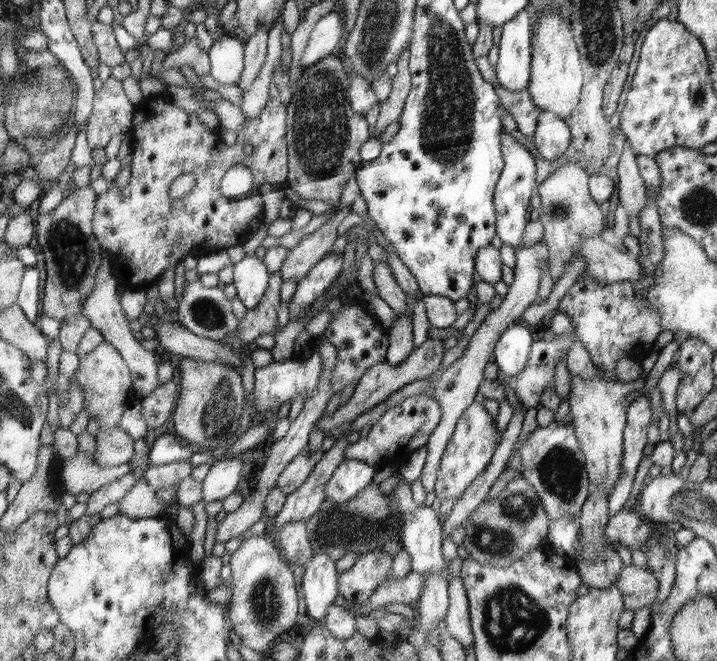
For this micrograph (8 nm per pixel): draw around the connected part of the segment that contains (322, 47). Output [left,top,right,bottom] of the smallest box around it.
[300,11,346,71]

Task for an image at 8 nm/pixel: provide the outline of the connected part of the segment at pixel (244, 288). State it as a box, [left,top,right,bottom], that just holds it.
[233,255,271,308]

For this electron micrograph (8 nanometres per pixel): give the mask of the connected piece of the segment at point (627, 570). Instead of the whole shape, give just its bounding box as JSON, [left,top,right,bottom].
[616,566,658,609]

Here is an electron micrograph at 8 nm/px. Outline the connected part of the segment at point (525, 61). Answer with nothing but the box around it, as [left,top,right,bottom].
[495,9,532,92]

